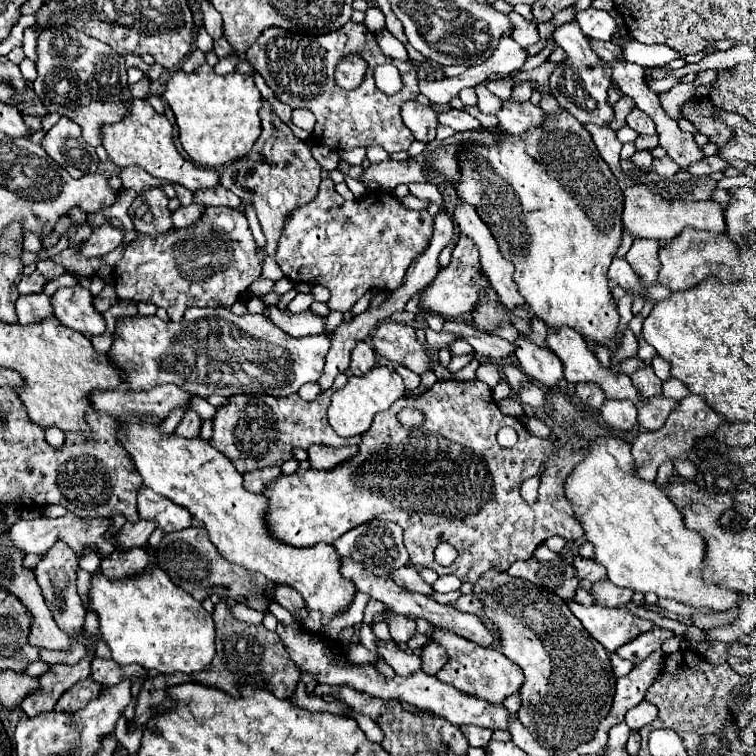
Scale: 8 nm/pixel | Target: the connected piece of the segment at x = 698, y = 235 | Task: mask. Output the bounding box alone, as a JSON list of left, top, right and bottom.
[658,229,748,291]

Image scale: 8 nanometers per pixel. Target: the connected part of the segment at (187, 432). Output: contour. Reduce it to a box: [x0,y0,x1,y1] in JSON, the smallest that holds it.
[176,409,202,437]

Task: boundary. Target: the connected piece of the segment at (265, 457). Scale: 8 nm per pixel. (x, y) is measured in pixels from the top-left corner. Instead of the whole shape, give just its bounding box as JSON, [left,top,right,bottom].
[212,373,362,471]

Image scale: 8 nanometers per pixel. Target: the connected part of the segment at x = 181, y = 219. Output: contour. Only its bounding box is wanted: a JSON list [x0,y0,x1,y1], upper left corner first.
[172,205,206,229]

